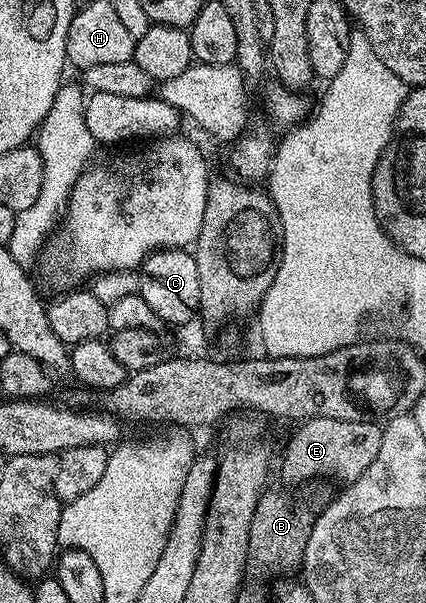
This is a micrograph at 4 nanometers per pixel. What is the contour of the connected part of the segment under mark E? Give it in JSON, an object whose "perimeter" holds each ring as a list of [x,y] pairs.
{"perimeter":[[[314,416],[310,420],[301,421],[298,428],[290,436],[290,441],[286,444],[286,453],[282,456],[282,472],[290,480],[310,480],[313,476],[334,475],[341,482],[349,482],[360,478],[368,466],[372,466],[372,461],[376,458],[376,453],[380,450],[382,441],[383,425],[373,419],[364,420],[341,420],[340,418],[320,418]]]}

